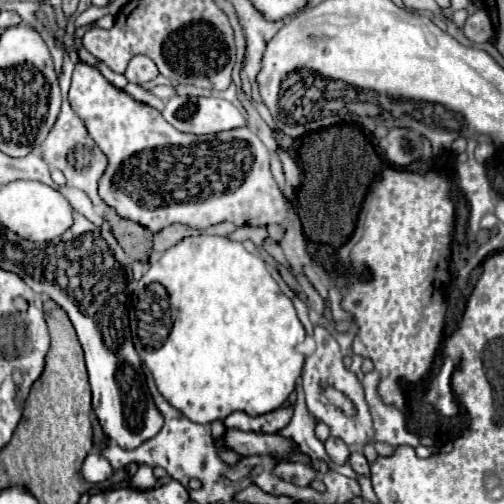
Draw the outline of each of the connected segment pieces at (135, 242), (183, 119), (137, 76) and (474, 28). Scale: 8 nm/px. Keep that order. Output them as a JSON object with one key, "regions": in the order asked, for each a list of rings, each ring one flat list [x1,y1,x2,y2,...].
{"regions":[[[106,207,104,219,110,223,112,235,116,237,120,247,132,259,140,259,140,261,148,259,148,255,152,251,152,231,148,231,146,227,142,227,136,221,120,217,112,207]],[[170,97,164,111,164,119,182,133,206,135,246,125,242,113,224,99,216,97]],[[136,55,136,57,130,59,128,69,126,69,124,75,130,83,148,83,148,81,158,77,158,67,150,57]],[[478,9,478,13,470,15,462,27,462,33,466,39,470,39,472,43,484,43,494,35,490,17,484,9]]]}

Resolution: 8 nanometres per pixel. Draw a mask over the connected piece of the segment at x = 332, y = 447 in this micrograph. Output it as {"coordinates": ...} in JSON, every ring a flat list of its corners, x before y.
{"coordinates":[[330,437,324,445,326,445,326,453,328,453,328,457,332,459,332,463,344,465,344,463,348,461,350,449,348,449,348,445,346,445,344,441,340,441,340,439,336,439,336,437]]}

